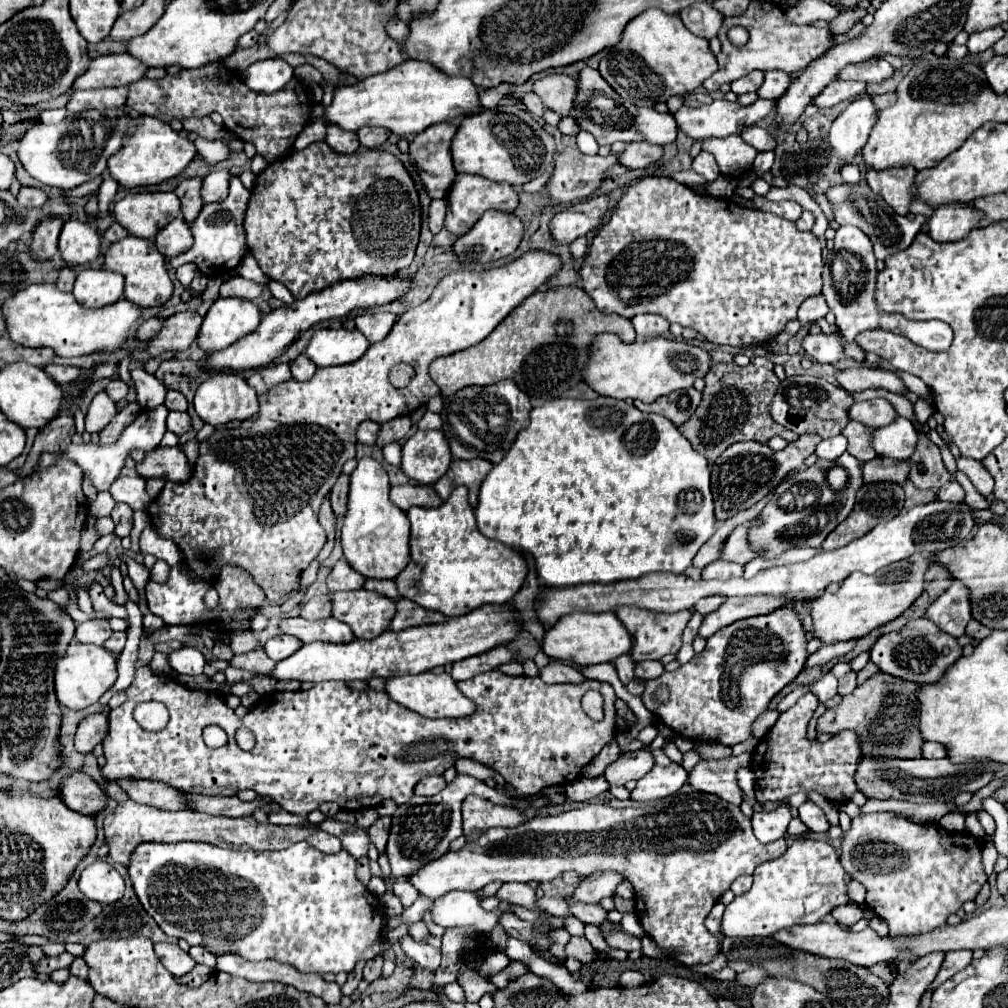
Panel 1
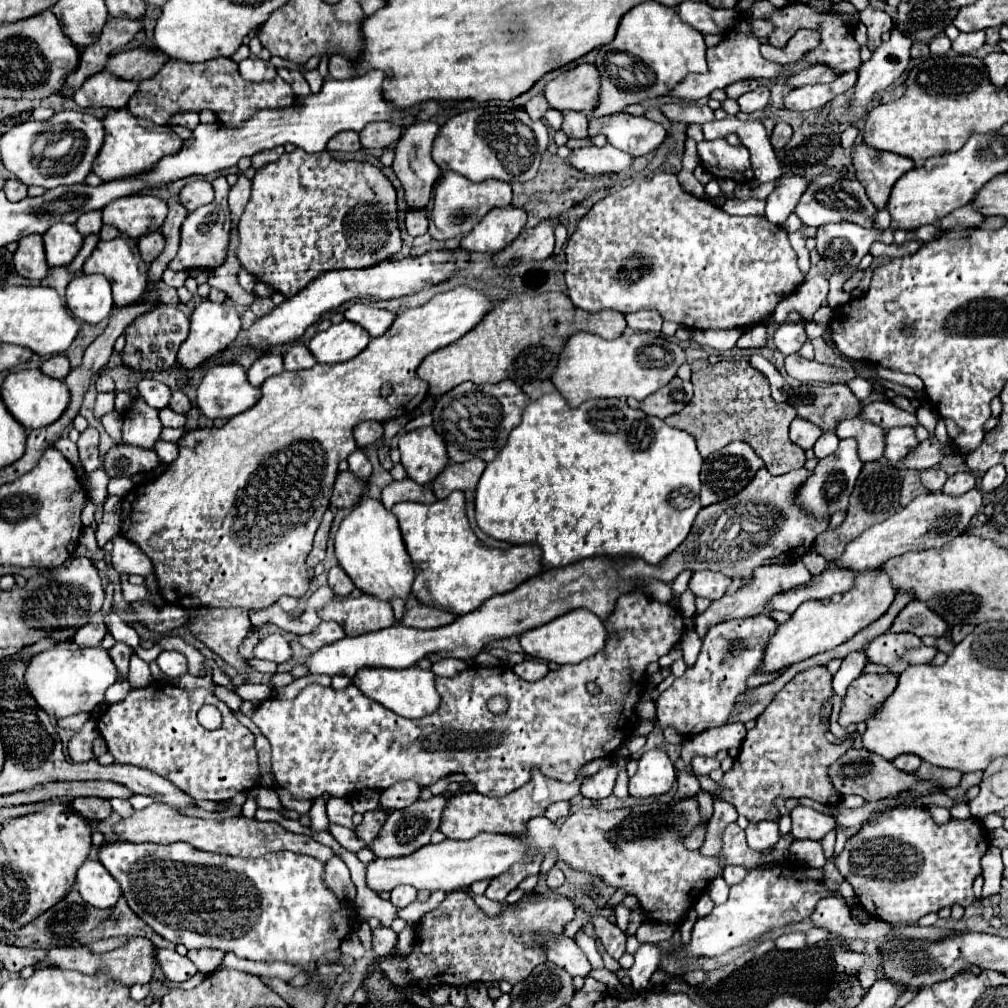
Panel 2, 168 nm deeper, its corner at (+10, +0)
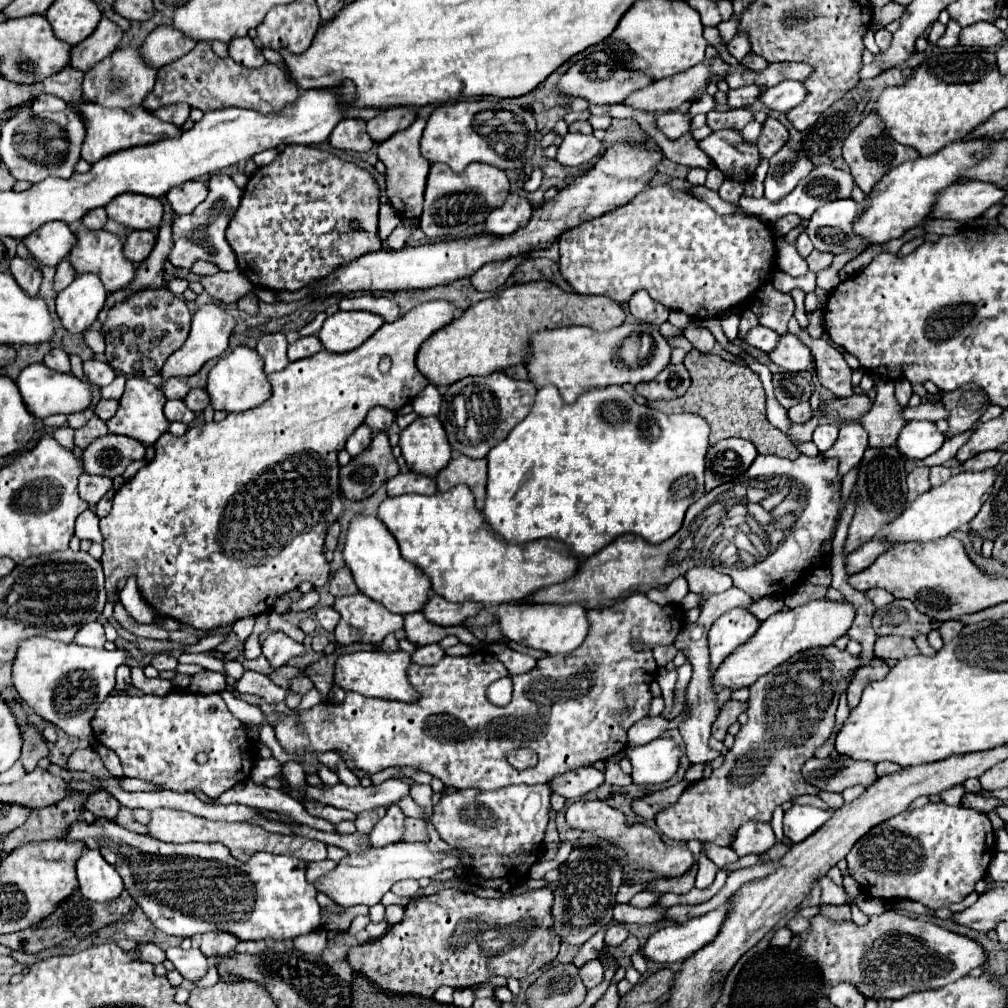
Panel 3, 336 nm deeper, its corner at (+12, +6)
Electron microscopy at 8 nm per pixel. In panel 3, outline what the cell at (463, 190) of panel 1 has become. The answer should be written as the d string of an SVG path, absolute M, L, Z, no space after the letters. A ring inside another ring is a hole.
M432 164L424 192L424 212L420 216L420 228L428 238L460 236L470 226L482 224L494 208L502 206L508 192L510 184L504 170L490 164L470 164L470 168L466 168L466 172L462 174L454 174L446 164Z

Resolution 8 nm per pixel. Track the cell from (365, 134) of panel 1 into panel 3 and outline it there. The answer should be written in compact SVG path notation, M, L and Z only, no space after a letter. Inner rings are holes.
M396 106L380 112L376 118L368 122L368 136L374 142L384 142L398 130L408 128L416 120L416 110L406 108L406 106Z

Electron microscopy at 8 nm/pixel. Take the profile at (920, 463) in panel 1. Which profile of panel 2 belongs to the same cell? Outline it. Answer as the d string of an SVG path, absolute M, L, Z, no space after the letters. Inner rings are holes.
M928 468L928 470L922 470L920 472L920 482L930 492L938 492L944 486L946 480L948 480L948 476L940 468Z

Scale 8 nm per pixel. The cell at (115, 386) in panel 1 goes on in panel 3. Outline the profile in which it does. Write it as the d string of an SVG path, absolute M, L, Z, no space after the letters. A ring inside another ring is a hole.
M96 358L84 362L84 374L86 374L86 378L88 378L92 384L96 384L98 388L108 386L108 384L116 378L116 372L114 372L106 362L96 360Z

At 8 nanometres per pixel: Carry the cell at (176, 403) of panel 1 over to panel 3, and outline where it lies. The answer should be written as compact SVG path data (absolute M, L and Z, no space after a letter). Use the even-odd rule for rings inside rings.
M192 388L190 394L184 398L184 402L186 402L186 406L190 410L202 412L210 404L210 396L208 396L208 392L204 388Z

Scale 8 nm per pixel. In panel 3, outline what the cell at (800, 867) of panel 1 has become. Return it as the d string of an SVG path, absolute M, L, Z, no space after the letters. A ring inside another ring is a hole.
M728 904L684 924L672 924L658 930L648 938L640 954L658 964L672 964L690 958L696 950L714 940L726 918L726 908Z

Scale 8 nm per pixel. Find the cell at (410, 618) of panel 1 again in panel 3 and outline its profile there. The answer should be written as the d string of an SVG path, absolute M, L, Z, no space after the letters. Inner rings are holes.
M430 594L428 604L424 606L424 616L440 626L460 626L464 624L470 616L476 616L484 606L482 604L474 604L474 602L462 602L462 604L452 604L448 600L444 600L438 594Z

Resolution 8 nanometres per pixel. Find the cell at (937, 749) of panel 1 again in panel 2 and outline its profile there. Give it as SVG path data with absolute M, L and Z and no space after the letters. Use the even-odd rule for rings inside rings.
M900 754L896 760L894 760L894 766L904 770L904 772L914 772L918 770L922 758L920 756L914 756L914 754Z

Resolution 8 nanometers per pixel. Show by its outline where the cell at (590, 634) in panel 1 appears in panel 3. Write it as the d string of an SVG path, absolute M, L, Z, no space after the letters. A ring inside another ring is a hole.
M502 604L496 610L500 630L504 638L518 644L548 652L570 654L578 648L588 634L588 618L580 604Z

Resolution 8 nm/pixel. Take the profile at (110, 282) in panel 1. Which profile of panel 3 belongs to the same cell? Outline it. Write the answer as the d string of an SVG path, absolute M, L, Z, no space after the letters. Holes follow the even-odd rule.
M82 274L56 296L56 314L68 332L84 332L98 316L106 290L98 276Z

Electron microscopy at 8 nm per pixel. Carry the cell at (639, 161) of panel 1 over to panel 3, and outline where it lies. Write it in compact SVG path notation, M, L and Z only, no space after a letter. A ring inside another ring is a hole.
M566 134L558 146L556 162L562 166L580 166L600 154L600 142L594 136Z

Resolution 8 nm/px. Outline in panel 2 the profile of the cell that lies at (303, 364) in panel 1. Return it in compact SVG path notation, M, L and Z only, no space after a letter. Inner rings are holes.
M294 344L286 356L284 356L284 370L288 372L298 372L304 368L312 368L316 364L316 358L312 358L310 350L302 344Z

